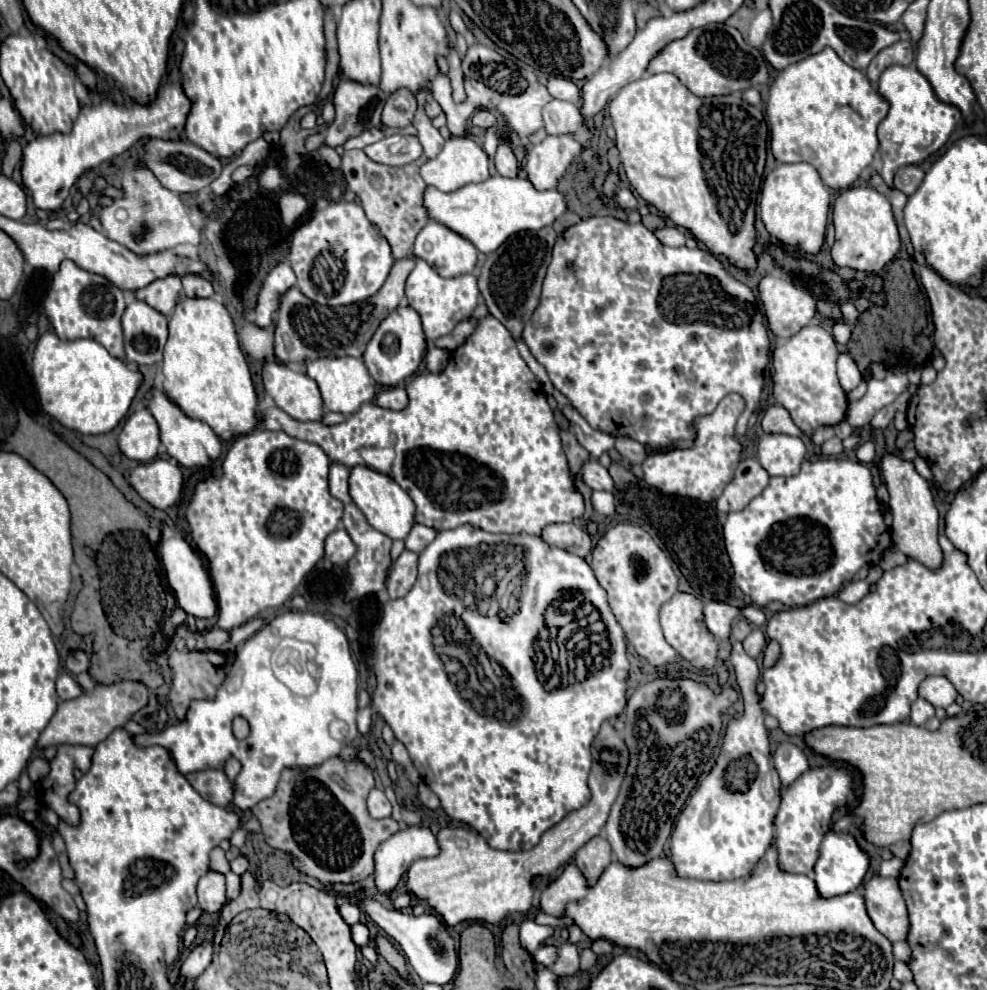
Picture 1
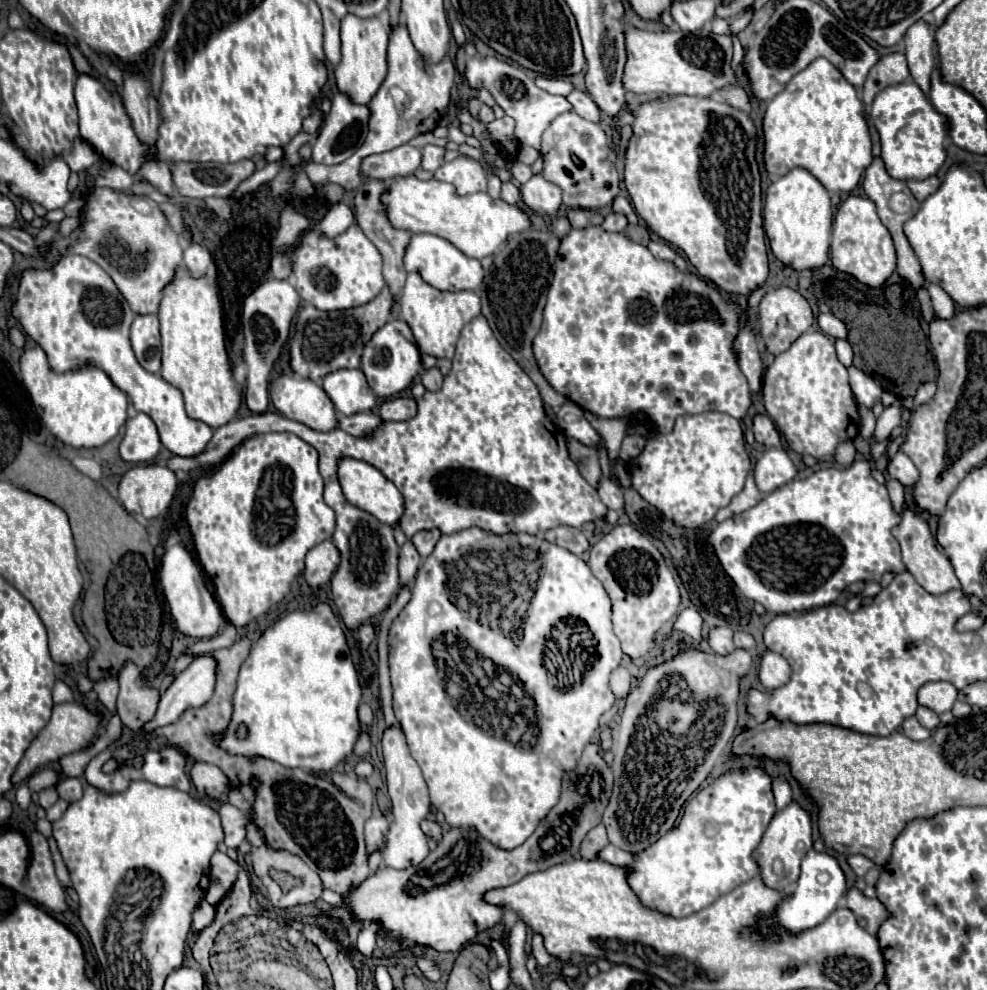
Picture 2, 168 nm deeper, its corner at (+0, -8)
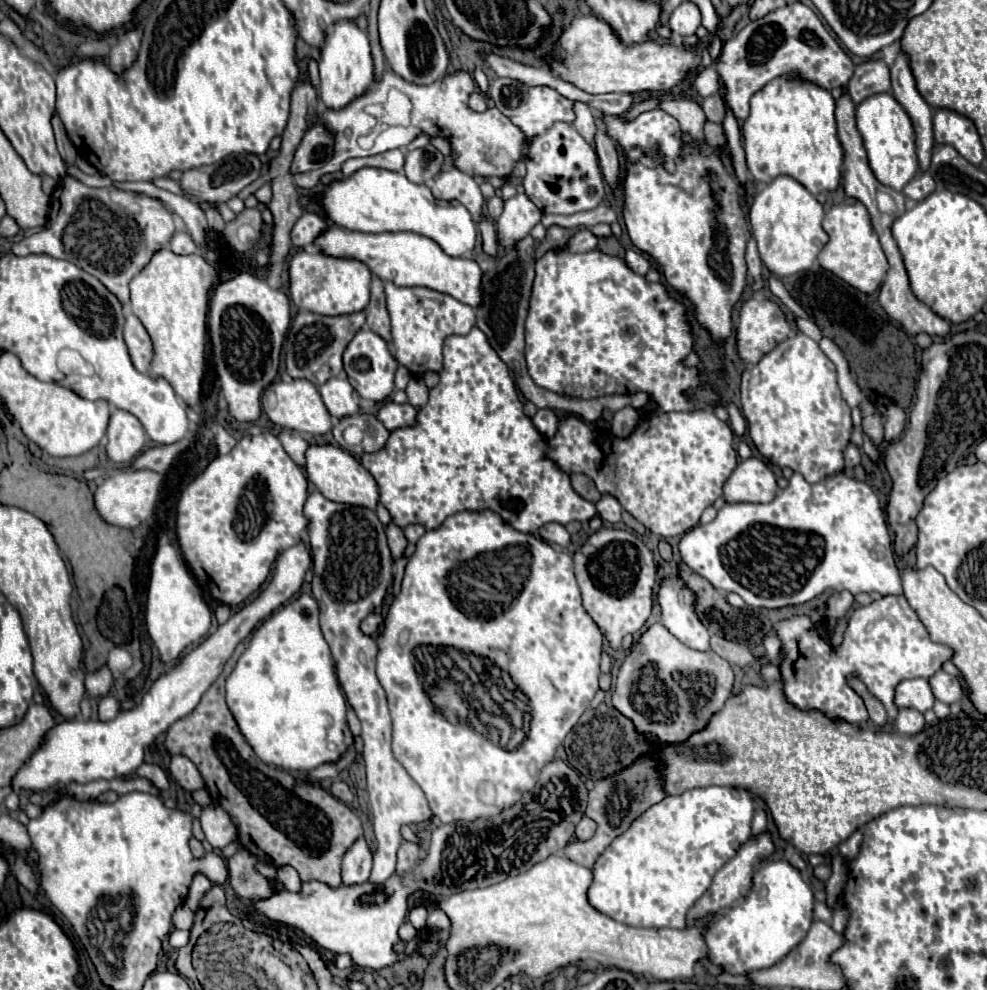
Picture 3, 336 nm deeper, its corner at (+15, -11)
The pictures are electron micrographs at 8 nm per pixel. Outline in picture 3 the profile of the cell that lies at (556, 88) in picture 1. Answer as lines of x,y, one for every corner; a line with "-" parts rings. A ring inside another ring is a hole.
575,102
573,104
573,112
575,112
575,130
585,136
585,140
589,140
589,144
593,144
593,132
595,132
595,124
593,124
593,112
587,104
583,102

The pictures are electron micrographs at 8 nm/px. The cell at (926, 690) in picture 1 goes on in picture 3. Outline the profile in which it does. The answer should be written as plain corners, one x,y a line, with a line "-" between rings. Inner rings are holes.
925,678
903,680
895,690
895,704
899,708
915,708
919,712
925,712
933,708
935,694

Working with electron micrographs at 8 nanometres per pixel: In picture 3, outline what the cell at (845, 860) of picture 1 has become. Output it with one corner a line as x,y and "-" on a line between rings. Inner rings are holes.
773,860
763,864
757,874
757,890
751,890
747,900
739,906
733,906
721,920
713,922
705,934
707,946
709,946
709,960
713,960
713,964
719,964
725,968
725,972
729,974
747,974
751,970
761,970
761,968
769,968
775,962
779,962
781,958
787,956
787,952
791,948
795,948
807,934
811,922
813,922
813,890
811,886
803,880
801,872
791,866
787,860
-
761,886
767,890
765,896
759,896

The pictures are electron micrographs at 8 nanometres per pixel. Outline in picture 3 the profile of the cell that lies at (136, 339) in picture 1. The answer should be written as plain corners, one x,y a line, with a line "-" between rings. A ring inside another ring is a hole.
133,314
127,316
125,328
123,328
123,338
129,348
133,366
145,374
149,370
149,362
153,358
153,348
151,348
151,338
137,316
133,316

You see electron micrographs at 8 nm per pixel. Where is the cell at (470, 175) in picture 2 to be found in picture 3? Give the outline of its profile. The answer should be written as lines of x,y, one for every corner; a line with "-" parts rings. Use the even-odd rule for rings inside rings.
457,168
441,170
433,182
433,194
441,200
459,200
465,208
469,208
469,212
473,212
473,220
479,220
483,210
483,194
469,174

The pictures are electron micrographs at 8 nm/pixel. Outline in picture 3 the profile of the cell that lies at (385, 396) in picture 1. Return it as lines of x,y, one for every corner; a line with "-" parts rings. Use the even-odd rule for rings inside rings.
391,400
385,402
377,412
377,418
383,422
387,430
409,426
415,422
415,416
417,416
417,410
411,404
395,404

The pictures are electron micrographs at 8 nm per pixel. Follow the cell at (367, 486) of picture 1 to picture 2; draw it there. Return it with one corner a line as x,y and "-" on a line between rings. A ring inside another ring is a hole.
342,457
338,461
338,483
346,495
346,499
372,513
376,519
380,519
382,523
388,523
388,525
396,525
404,513
404,501
402,501
402,495
400,491
396,489
396,485
392,481
388,481
376,467
368,465
366,461
360,461
360,459
352,459
352,457

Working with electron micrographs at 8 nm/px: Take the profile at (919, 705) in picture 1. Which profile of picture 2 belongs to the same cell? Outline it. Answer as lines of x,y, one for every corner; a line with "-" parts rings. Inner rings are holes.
918,707
918,711
916,711
916,719
920,721
922,727
926,727
926,729
930,729
930,731
934,731
934,729
940,725
938,715
932,713
932,709
928,709
928,707

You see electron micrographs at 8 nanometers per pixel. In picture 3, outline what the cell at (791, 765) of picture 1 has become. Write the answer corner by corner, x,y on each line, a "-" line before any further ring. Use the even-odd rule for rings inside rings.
759,808
755,812
755,818
753,818
753,824
751,824
751,830
753,830
753,836
757,836
759,832
763,832
767,828
767,812
763,808

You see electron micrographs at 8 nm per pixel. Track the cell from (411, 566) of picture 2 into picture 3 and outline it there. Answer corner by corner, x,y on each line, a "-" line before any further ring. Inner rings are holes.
389,524
389,528
387,528
387,544
389,544
393,560
399,560
407,548
407,540
403,536
403,530
397,528
395,524

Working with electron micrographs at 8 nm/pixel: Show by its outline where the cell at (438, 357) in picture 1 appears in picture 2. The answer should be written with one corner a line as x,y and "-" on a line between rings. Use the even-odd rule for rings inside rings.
436,367
424,371
422,373
422,385
426,387
426,391
438,391
442,387
442,375
440,375
440,371

